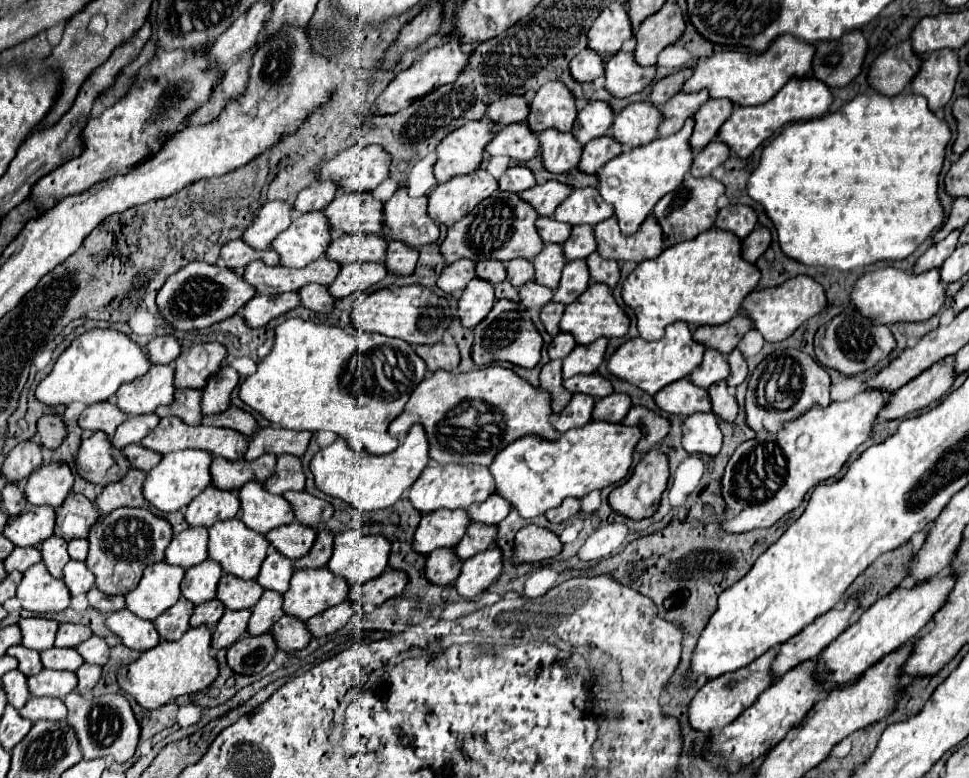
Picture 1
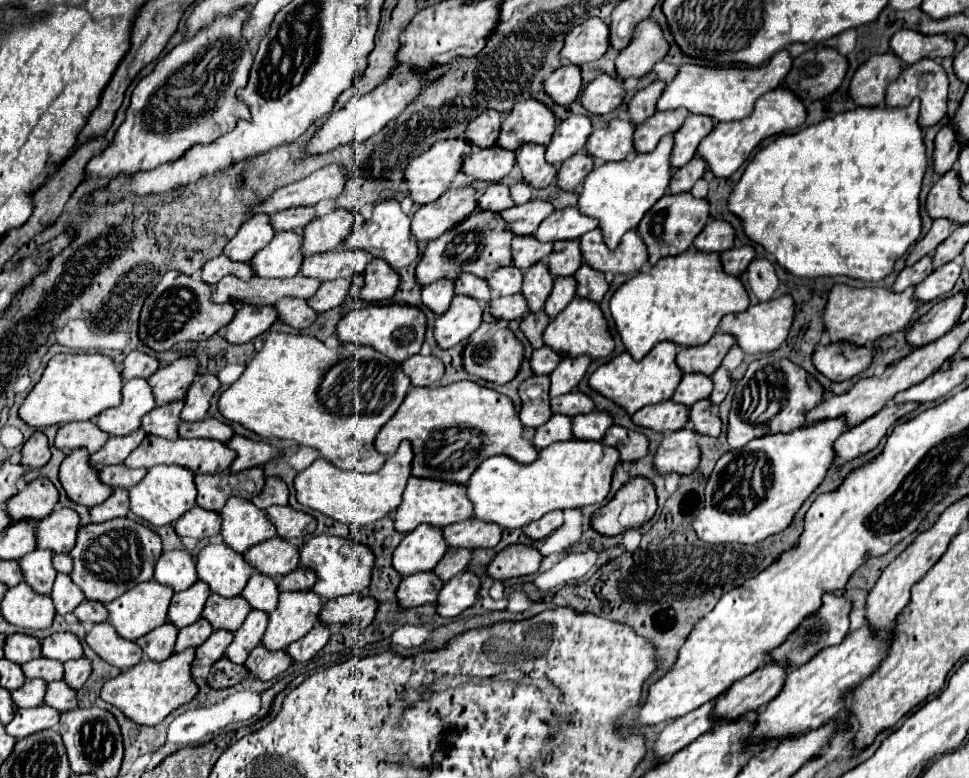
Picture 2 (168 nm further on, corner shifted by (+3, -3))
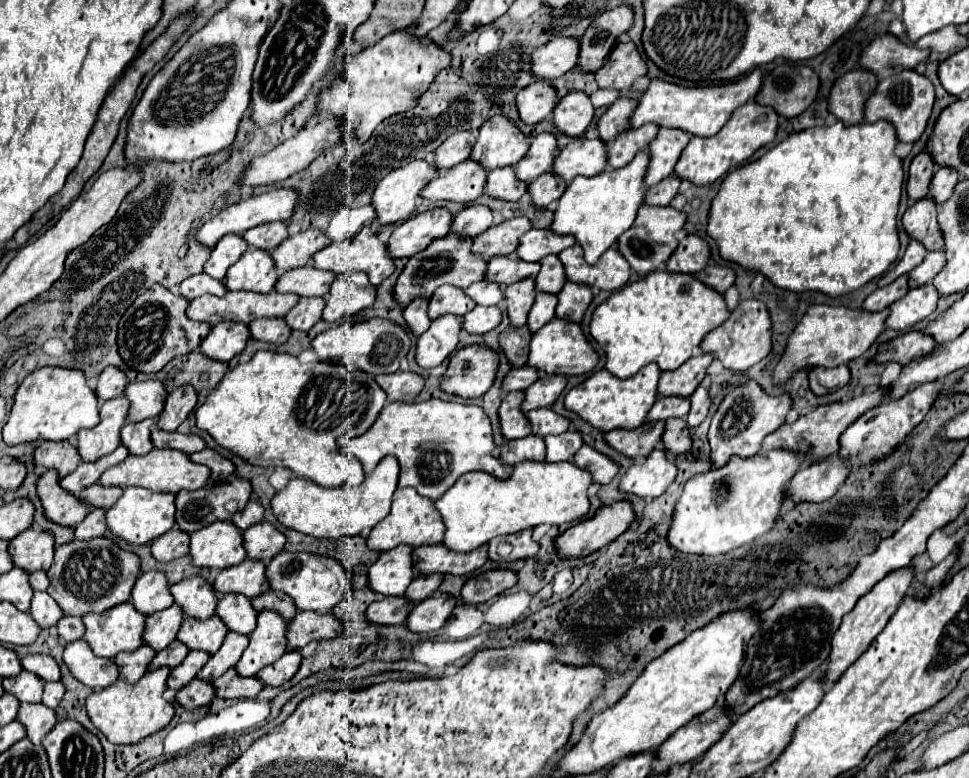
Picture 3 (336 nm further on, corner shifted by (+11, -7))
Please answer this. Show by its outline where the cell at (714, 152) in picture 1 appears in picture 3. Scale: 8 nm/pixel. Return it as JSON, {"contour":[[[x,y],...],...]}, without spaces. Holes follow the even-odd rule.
{"contour":[[[674,174],[664,178],[660,184],[646,190],[644,204],[648,204],[648,206],[668,206],[672,202],[672,198],[678,194],[678,186],[680,186],[680,180]]]}

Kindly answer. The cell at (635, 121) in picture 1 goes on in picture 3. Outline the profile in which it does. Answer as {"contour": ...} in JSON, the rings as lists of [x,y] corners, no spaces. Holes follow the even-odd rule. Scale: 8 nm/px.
{"contour":[[[578,138],[564,146],[560,154],[554,158],[552,172],[570,182],[576,176],[596,176],[606,170],[606,144],[602,140],[586,140]]]}

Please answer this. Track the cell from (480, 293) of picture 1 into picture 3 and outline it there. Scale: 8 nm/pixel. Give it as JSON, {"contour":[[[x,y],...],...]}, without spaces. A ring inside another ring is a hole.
{"contour":[[[440,316],[430,328],[418,338],[416,362],[422,368],[440,366],[458,346],[458,334],[462,320],[458,316]]]}

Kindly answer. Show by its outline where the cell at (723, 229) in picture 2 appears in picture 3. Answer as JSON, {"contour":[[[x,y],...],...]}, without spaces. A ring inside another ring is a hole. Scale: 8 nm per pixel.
{"contour":[[[686,236],[680,240],[678,248],[666,264],[666,272],[672,274],[696,274],[700,272],[710,258],[708,244],[698,236]]]}

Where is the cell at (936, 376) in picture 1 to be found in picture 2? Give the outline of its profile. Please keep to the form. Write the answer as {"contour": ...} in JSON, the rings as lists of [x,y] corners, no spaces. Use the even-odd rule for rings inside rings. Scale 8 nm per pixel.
{"contour":[[[904,402],[904,404],[890,404],[884,406],[878,414],[870,416],[868,420],[848,428],[842,438],[838,438],[834,450],[836,450],[836,460],[834,466],[842,466],[848,460],[872,450],[878,446],[878,442],[884,438],[886,430],[904,414],[914,412],[920,404],[918,402]]]}

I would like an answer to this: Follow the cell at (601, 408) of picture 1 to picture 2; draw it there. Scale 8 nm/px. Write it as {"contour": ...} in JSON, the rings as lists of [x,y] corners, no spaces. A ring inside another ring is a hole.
{"contour":[[[588,412],[588,414],[578,414],[572,418],[574,420],[574,436],[586,440],[602,440],[606,430],[614,424],[614,418],[610,416],[610,412]]]}

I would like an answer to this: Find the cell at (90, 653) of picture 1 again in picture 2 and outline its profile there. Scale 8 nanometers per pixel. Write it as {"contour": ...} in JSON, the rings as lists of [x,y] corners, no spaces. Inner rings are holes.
{"contour":[[[82,656],[78,660],[68,660],[68,662],[64,662],[64,670],[66,670],[64,680],[72,688],[80,690],[92,672],[92,660],[88,660],[86,656]]]}

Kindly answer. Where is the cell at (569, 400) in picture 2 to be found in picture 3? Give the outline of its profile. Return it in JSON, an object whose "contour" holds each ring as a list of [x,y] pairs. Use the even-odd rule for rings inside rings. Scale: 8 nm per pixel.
{"contour":[[[538,408],[538,410],[530,410],[526,414],[530,426],[532,426],[532,434],[534,436],[548,436],[548,434],[562,434],[568,430],[570,422],[562,416],[558,416],[556,412],[552,412],[550,408]]]}

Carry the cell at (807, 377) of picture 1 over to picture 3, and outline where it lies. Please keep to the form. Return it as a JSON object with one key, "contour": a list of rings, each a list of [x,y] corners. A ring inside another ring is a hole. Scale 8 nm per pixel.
{"contour":[[[754,380],[746,382],[744,386],[732,388],[726,398],[722,400],[720,408],[716,410],[710,430],[708,430],[708,442],[710,442],[710,462],[714,468],[722,468],[732,456],[738,458],[752,458],[758,454],[762,440],[776,432],[784,424],[786,412],[792,408],[790,396],[768,396]]]}

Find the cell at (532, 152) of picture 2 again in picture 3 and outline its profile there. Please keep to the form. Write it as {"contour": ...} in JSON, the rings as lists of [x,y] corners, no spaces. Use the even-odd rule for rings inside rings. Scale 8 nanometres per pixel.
{"contour":[[[498,168],[494,172],[488,172],[484,192],[504,202],[516,202],[526,194],[526,184],[514,180],[514,168]]]}

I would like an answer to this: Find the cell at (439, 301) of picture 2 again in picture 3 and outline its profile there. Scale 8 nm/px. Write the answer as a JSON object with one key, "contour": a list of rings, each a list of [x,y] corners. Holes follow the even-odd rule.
{"contour":[[[414,300],[412,304],[408,304],[404,308],[406,326],[414,336],[420,336],[430,326],[430,318],[426,316],[426,304],[428,304],[428,300]]]}

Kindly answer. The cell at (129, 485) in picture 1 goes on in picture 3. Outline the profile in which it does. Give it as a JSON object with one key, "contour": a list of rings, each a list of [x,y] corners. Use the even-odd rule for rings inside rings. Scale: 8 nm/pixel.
{"contour":[[[96,508],[92,510],[76,528],[74,528],[74,538],[76,540],[90,540],[94,536],[106,534],[106,522],[104,522],[104,510]]]}

